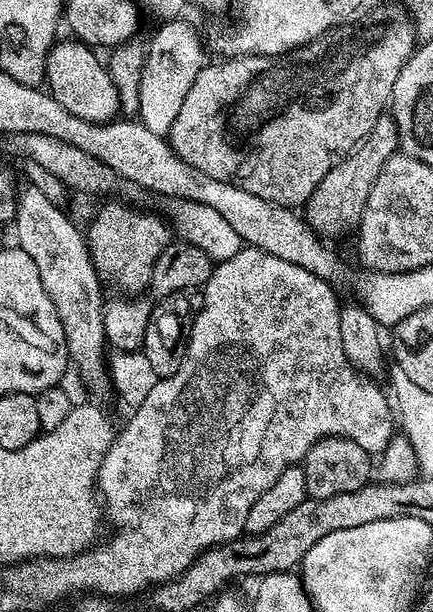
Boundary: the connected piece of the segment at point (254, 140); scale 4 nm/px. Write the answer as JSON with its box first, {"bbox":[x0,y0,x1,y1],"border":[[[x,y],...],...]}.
{"bbox":[166,22,417,208],"border":[[[411,22],[407,30],[402,30],[392,40],[382,42],[380,48],[370,50],[368,68],[356,68],[352,74],[354,88],[340,88],[328,106],[318,108],[306,116],[290,116],[290,106],[278,116],[278,106],[266,104],[260,94],[262,86],[270,82],[254,84],[246,80],[268,80],[258,76],[256,54],[232,56],[220,60],[217,66],[205,65],[198,72],[186,100],[182,102],[182,112],[170,128],[166,138],[173,152],[190,164],[191,168],[205,173],[216,180],[236,185],[246,192],[260,196],[262,200],[291,208],[303,207],[308,197],[318,188],[322,176],[341,162],[356,145],[374,128],[374,124],[385,113],[389,105],[394,80],[398,80],[400,70],[412,57],[416,42],[417,23]]]}

